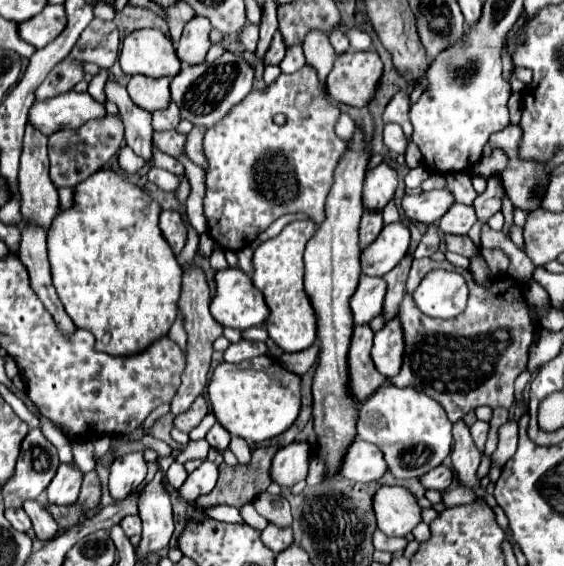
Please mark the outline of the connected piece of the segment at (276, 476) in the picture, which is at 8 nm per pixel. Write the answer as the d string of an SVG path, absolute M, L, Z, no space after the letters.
M291 443L281 447L271 463L271 481L281 487L293 487L295 483L303 481L307 475L311 459L311 445L309 443Z

